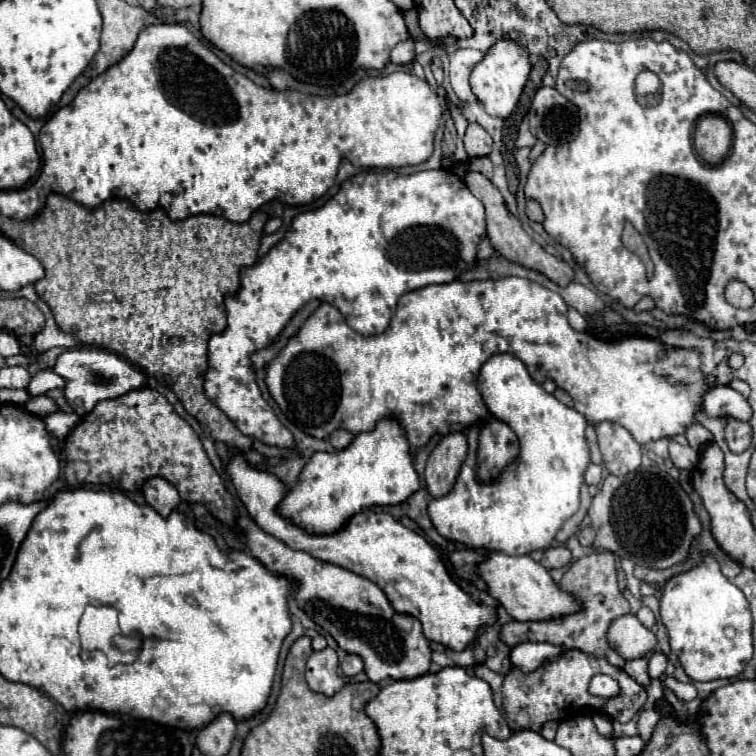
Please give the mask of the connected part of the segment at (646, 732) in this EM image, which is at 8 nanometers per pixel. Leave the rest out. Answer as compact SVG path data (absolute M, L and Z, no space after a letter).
M642 711L640 713L640 717L638 717L638 731L640 731L640 737L644 741L650 739L650 735L652 735L658 719L660 719L660 715L656 711Z

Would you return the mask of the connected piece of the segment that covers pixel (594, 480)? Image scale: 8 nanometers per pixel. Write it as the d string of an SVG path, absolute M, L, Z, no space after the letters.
M590 463L586 469L586 483L588 485L598 485L602 481L602 467Z

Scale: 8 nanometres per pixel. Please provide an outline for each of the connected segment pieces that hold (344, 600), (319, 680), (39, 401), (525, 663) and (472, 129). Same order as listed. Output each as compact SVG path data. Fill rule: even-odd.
M240 517L238 527L244 533L244 539L246 539L246 545L252 551L252 557L256 557L270 573L274 573L278 577L286 577L286 579L290 579L294 583L292 597L296 599L298 607L316 625L326 629L326 633L332 635L332 639L340 645L340 649L344 649L346 653L354 653L354 655L362 657L364 673L368 675L368 679L372 683L386 683L384 679L394 679L394 681L398 681L398 679L416 679L416 677L422 677L422 675L426 675L430 671L430 663L432 663L432 659L430 659L430 645L428 645L426 637L422 635L420 621L414 619L410 629L398 629L396 627L396 615L398 613L392 609L392 605L388 603L386 595L382 593L382 589L378 585L374 585L372 581L368 581L368 579L364 579L364 577L360 577L360 575L356 575L356 573L352 573L348 569L342 569L338 565L330 565L330 563L318 561L318 559L310 557L304 551L296 551L296 549L286 547L276 537L264 533L248 517Z
M326 647L314 651L306 665L306 681L312 691L332 695L344 687L344 677L340 675L340 663L334 649Z
M40 395L40 397L32 397L32 399L28 399L24 407L26 407L30 413L38 415L38 417L46 417L46 415L58 411L56 403L54 403L50 397L46 397L46 395Z
M525 642L511 649L510 660L512 665L524 671L532 671L540 667L542 661L556 659L560 653L560 647L550 643Z
M468 125L464 145L470 157L488 157L492 153L492 143L492 137L480 125Z

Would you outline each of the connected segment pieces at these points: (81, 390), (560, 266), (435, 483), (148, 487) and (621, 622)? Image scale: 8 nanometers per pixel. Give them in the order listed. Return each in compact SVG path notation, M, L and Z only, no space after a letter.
M82 345L82 347L66 349L64 353L58 355L52 371L66 381L64 397L66 397L68 405L80 417L84 413L90 413L104 399L118 399L130 391L148 387L148 379L142 369L136 369L126 357L118 357L114 351L100 349L100 347Z
M468 171L464 181L466 181L468 189L484 203L484 207L486 207L486 235L488 235L492 247L502 257L506 257L512 263L518 263L522 267L528 267L528 269L534 269L534 271L546 275L550 281L554 281L560 287L564 287L564 285L568 285L572 281L570 265L560 261L560 259L556 259L554 255L546 253L538 243L532 241L532 237L522 229L522 223L514 215L510 215L510 211L506 209L506 201L502 197L502 193L496 189L496 185L488 177L484 177L482 173L476 173L476 171Z
M456 431L444 435L436 445L436 449L430 453L424 479L426 479L428 493L432 497L442 497L452 489L460 465L466 457L466 449L468 449L466 435Z
M154 477L152 481L146 481L144 497L146 497L146 503L154 507L162 517L168 517L180 505L180 495L176 487L164 481L162 477Z
M628 613L614 619L608 627L608 643L624 659L638 659L652 653L656 637L646 629L636 615Z

